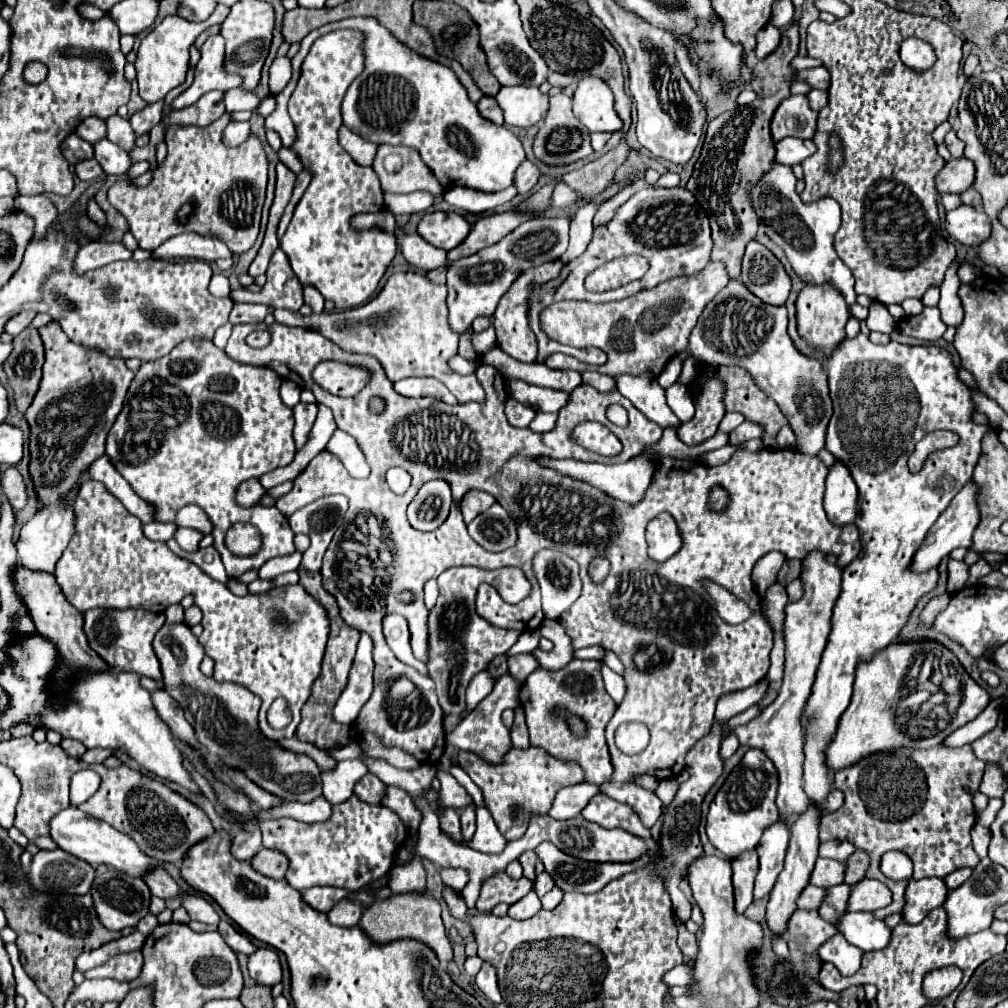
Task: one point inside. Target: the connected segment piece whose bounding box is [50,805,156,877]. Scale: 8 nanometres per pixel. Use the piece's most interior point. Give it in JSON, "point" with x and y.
{"point":[72,830]}

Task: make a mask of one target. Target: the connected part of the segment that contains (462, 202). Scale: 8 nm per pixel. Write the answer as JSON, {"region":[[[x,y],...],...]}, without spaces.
{"region":[[[454,187],[444,193],[444,199],[458,209],[464,209],[470,213],[484,213],[512,201],[516,195],[518,195],[516,187],[508,187],[498,193],[482,193],[468,187]]]}

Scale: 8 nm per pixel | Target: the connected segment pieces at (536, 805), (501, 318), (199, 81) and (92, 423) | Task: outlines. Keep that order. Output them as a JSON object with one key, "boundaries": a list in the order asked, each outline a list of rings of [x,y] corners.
{"boundaries":[[[[540,747],[530,749],[512,749],[502,765],[490,765],[488,761],[480,759],[476,753],[460,751],[458,755],[460,767],[472,777],[472,781],[482,789],[486,807],[494,815],[494,821],[506,841],[520,839],[530,823],[532,813],[546,813],[552,807],[554,795],[558,789],[576,785],[584,781],[584,771],[578,763],[562,761]]],[[[550,261],[550,263],[544,263],[540,267],[532,267],[516,279],[514,287],[510,287],[508,293],[498,303],[498,309],[496,309],[494,321],[492,321],[497,335],[497,346],[506,353],[518,353],[518,361],[536,361],[536,355],[538,355],[538,351],[536,351],[538,341],[536,341],[534,331],[530,331],[530,321],[528,321],[530,291],[532,291],[534,285],[548,283],[548,281],[556,279],[558,275],[560,275],[560,261]]],[[[220,35],[206,39],[206,43],[200,47],[200,61],[194,71],[194,83],[174,99],[172,109],[186,109],[208,91],[228,91],[242,85],[240,75],[224,71],[224,43],[226,41]]],[[[50,321],[48,325],[40,327],[40,335],[46,349],[46,363],[42,367],[44,377],[34,397],[34,403],[26,411],[26,419],[30,423],[30,453],[32,453],[30,475],[40,497],[40,507],[44,507],[64,497],[78,483],[78,477],[82,475],[82,471],[86,471],[92,465],[92,461],[104,455],[106,435],[122,409],[122,403],[134,379],[134,373],[126,367],[122,359],[102,355],[102,351],[98,349],[80,347],[78,343],[70,341],[58,321]]]]}

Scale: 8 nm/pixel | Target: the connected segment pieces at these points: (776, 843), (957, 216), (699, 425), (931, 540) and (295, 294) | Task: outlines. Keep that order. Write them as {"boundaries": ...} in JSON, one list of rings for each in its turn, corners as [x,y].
{"boundaries":[[[[776,821],[774,825],[770,825],[762,839],[760,845],[756,847],[758,855],[760,855],[760,871],[756,875],[756,885],[754,885],[754,901],[764,899],[774,883],[776,877],[780,875],[782,867],[784,867],[784,855],[788,849],[788,827],[784,821]]],[[[962,205],[954,211],[946,213],[946,231],[950,237],[964,245],[978,245],[982,239],[990,237],[990,217],[984,211],[976,211],[974,207]]],[[[718,375],[702,379],[702,387],[694,391],[696,415],[680,425],[680,441],[702,443],[718,431],[718,423],[722,421],[722,415],[726,415],[726,405],[722,405],[724,389],[726,387]]],[[[970,479],[962,487],[962,491],[958,491],[958,495],[950,501],[948,509],[938,517],[938,521],[932,525],[932,529],[928,531],[922,547],[914,555],[914,561],[912,561],[914,571],[928,571],[930,567],[936,567],[946,555],[950,555],[950,551],[954,551],[958,547],[964,547],[964,549],[972,547],[972,533],[980,523],[980,511],[978,511],[976,497],[978,497],[978,485]]],[[[280,247],[272,255],[266,275],[268,283],[265,283],[261,291],[253,293],[236,289],[231,292],[231,299],[238,303],[262,303],[268,307],[284,307],[290,311],[298,311],[304,305],[302,285],[296,279],[286,253]]]]}

